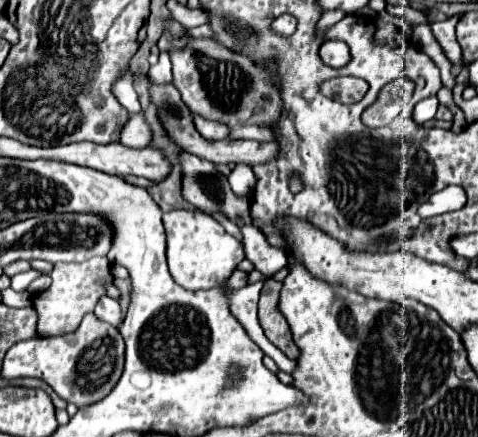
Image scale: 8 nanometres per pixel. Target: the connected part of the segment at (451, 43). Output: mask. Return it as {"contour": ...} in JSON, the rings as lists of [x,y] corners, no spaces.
{"contour":[[[449,17],[445,21],[437,21],[431,23],[431,33],[437,39],[437,43],[441,45],[443,53],[449,57],[451,63],[461,59],[461,49],[457,47],[457,39],[455,39],[455,25],[457,25],[459,17]]]}

